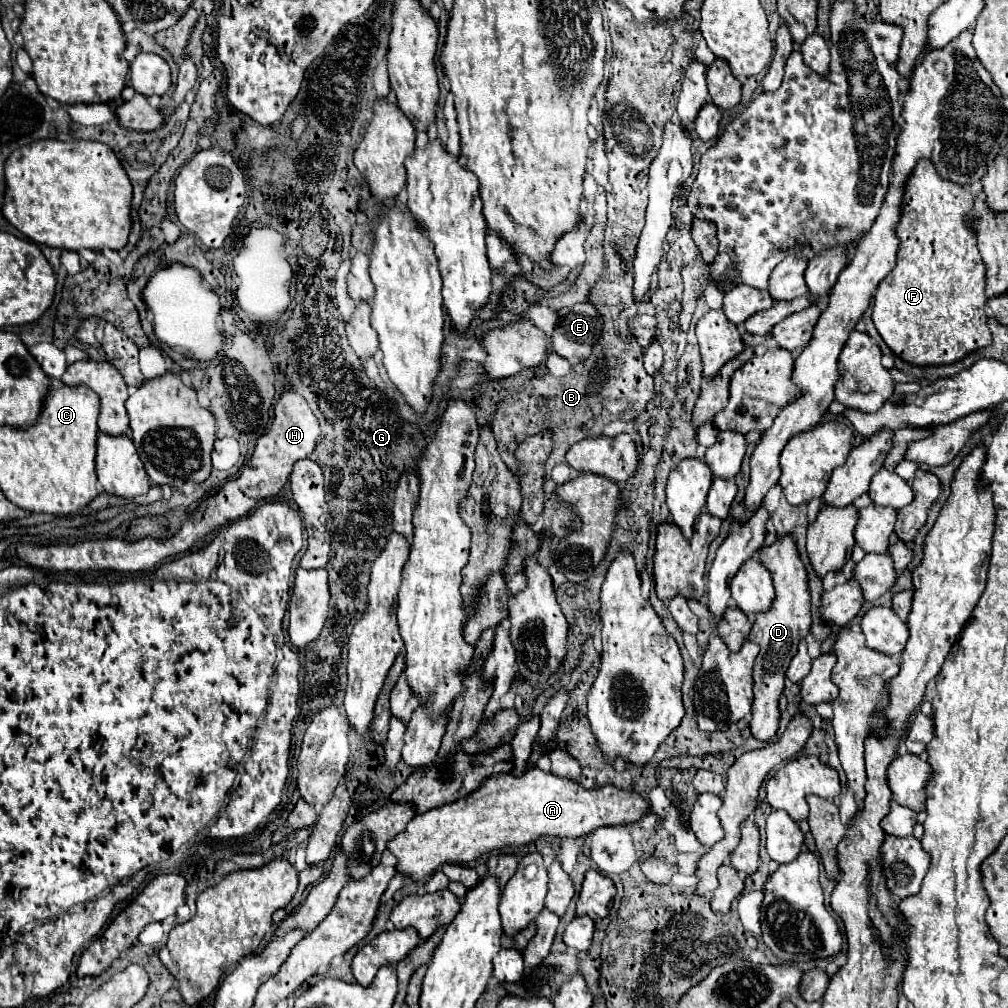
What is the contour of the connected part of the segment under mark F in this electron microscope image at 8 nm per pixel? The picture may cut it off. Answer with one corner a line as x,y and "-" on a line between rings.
929,160
919,162
905,184
905,196
901,206
901,222
897,224
897,236
901,240
897,252
897,264
885,278
873,296
873,324
879,330
885,344
895,356
913,366
945,366
955,364
965,354
981,350
993,342
987,314
985,314
985,264
977,250
975,232
967,226
967,214
973,208
973,194
939,178

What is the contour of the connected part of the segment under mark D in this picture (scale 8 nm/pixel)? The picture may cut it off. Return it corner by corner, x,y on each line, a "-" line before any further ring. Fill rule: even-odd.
781,538
773,546
763,548
759,552
759,560
771,572
771,578
775,584
775,600
765,614
755,614
755,622
749,634
749,640
759,644
761,648
755,660
755,670
753,670
755,702
751,710
753,718
749,722
749,730
753,738
767,742
777,734
777,728
779,728
779,698
783,694
785,672
793,684
799,684
811,670
807,644
805,640
801,640
811,630
811,602
809,602
809,590
807,590
807,572
799,558
793,538
-
797,644
799,644
799,652
797,652

